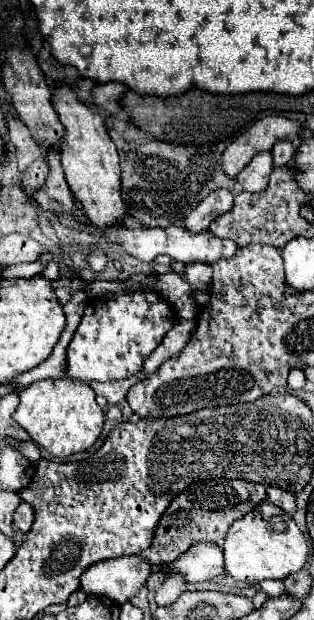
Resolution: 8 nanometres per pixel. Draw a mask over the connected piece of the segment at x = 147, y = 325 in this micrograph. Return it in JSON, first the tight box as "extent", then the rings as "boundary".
{"extent":[68,289,172,381],"boundary":[[[150,289],[114,299],[94,299],[86,305],[82,321],[68,345],[68,377],[80,381],[122,381],[138,375],[172,325],[172,307]]]}

